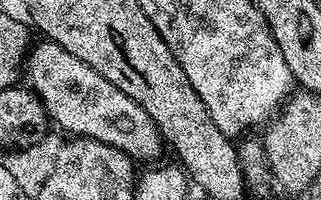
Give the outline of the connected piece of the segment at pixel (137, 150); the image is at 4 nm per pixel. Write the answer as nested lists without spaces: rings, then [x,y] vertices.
[[[40,41],[28,52],[26,60],[27,86],[36,92],[48,110],[49,120],[72,137],[97,139],[131,155],[133,160],[156,159],[166,151],[164,137],[158,125],[118,85],[110,85],[102,73],[90,69],[86,61],[78,61],[74,53],[66,53],[62,45]]]

